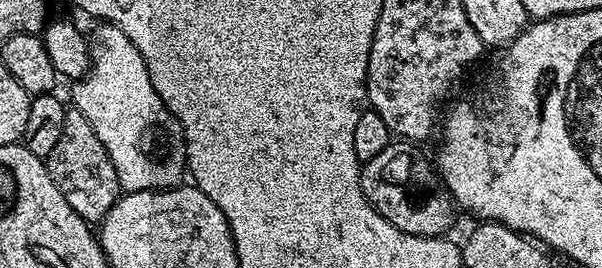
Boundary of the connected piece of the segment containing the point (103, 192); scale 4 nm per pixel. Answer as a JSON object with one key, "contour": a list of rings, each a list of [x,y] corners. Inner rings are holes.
{"contour":[[[72,108],[64,115],[62,137],[54,152],[46,160],[50,180],[58,187],[58,192],[66,196],[66,204],[78,212],[89,224],[99,224],[104,221],[106,212],[114,208],[114,204],[121,196],[118,184],[118,172],[114,172],[114,164],[110,164],[110,156],[106,148],[102,148],[102,140],[98,140],[94,128],[90,128],[90,120]]]}

